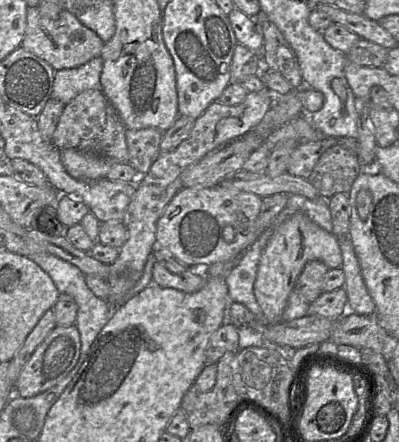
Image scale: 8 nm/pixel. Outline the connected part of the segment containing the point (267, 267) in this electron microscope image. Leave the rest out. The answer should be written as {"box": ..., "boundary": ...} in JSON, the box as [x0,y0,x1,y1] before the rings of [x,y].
{"box":[254,213,342,324],"boundary":[[[295,213],[273,230],[260,258],[254,295],[261,309],[262,320],[269,324],[282,321],[283,311],[291,291],[295,288],[296,280],[304,266],[312,260],[323,262],[329,269],[341,268],[342,253],[339,240],[307,215]]]}

